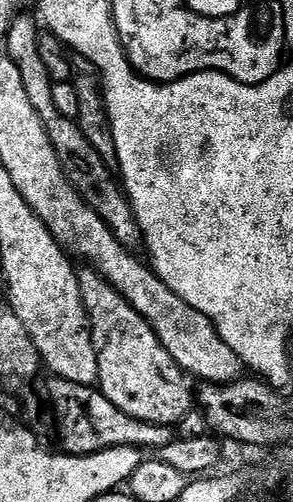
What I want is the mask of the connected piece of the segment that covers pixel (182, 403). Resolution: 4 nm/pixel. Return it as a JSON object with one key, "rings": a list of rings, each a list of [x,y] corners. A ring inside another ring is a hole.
{"rings":[[[84,268],[84,271],[79,271],[78,277],[98,360],[98,389],[104,393],[106,400],[110,400],[110,404],[122,408],[126,416],[175,427],[194,408],[194,390],[188,387],[189,379],[184,371],[172,359],[170,352],[162,348],[150,324],[134,312],[128,301],[101,274]]]}

